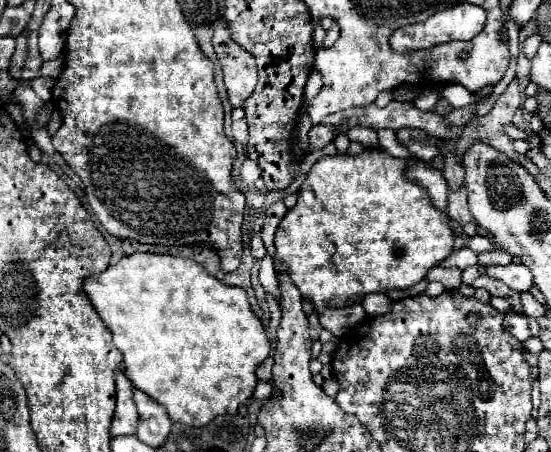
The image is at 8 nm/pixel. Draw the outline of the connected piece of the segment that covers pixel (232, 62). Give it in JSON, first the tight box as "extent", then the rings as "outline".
{"extent":[213,26,257,106],"outline":[[[225,26],[215,28],[213,48],[219,62],[223,64],[229,102],[233,106],[243,106],[245,98],[257,86],[257,68],[253,56],[229,36],[229,30]]]}

